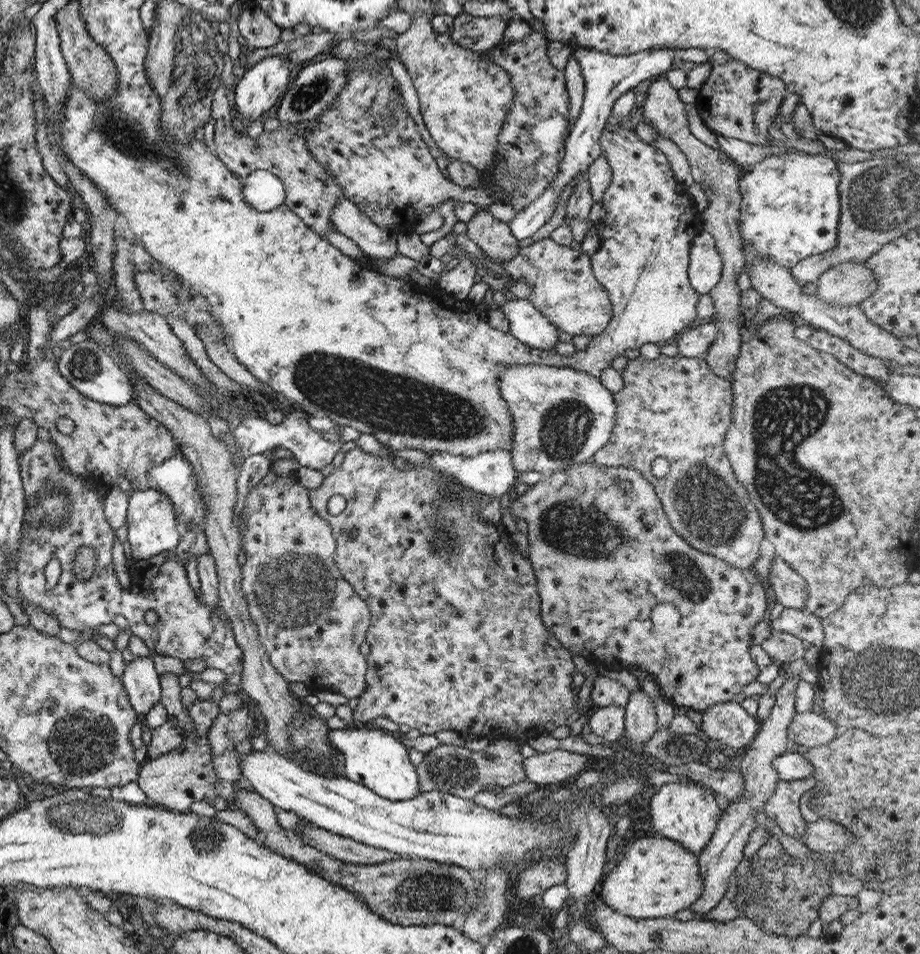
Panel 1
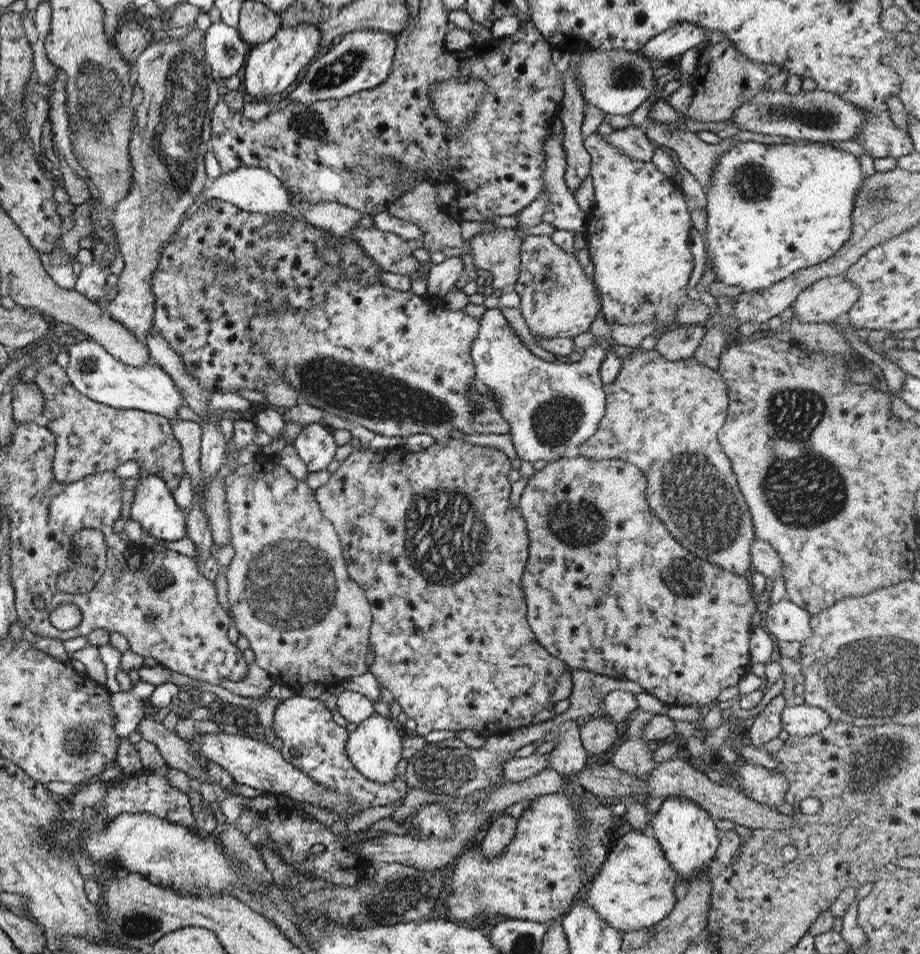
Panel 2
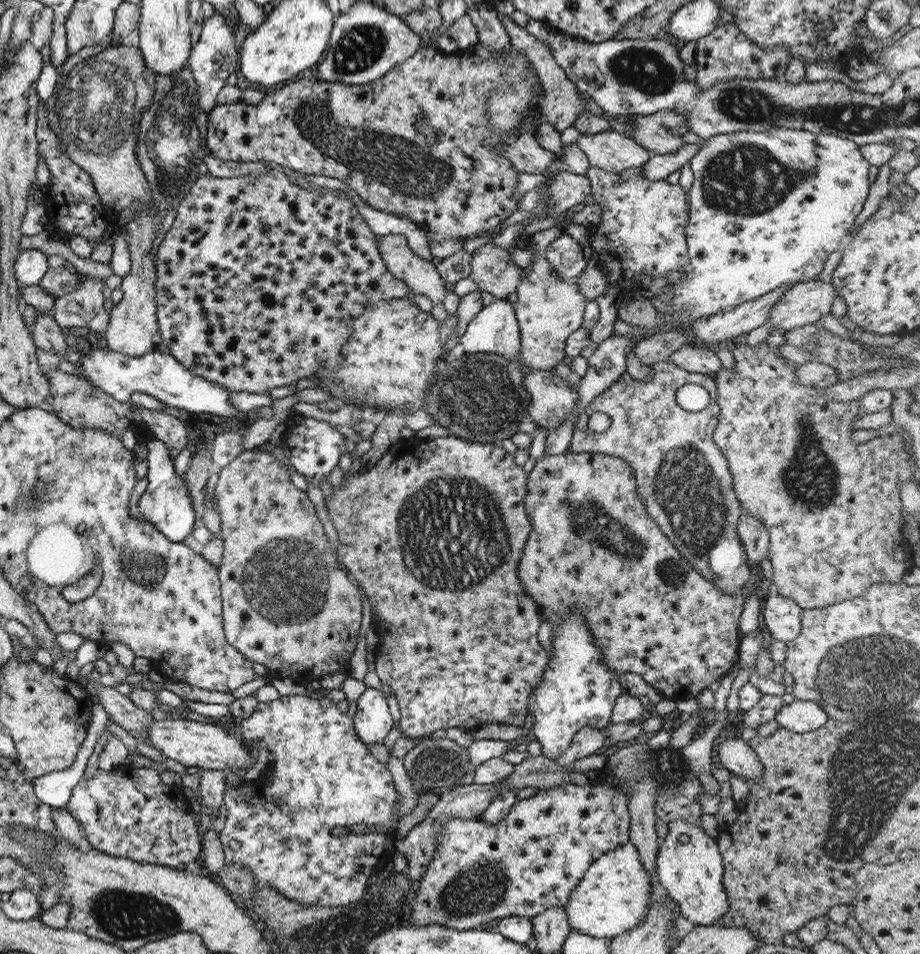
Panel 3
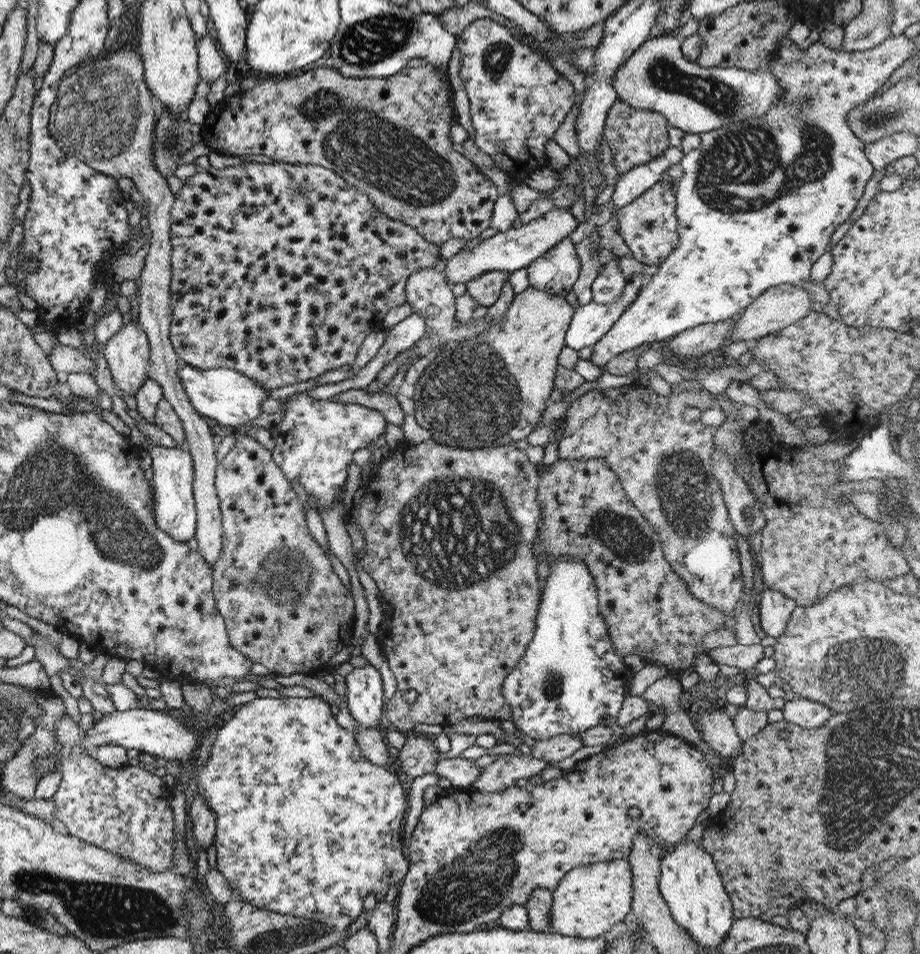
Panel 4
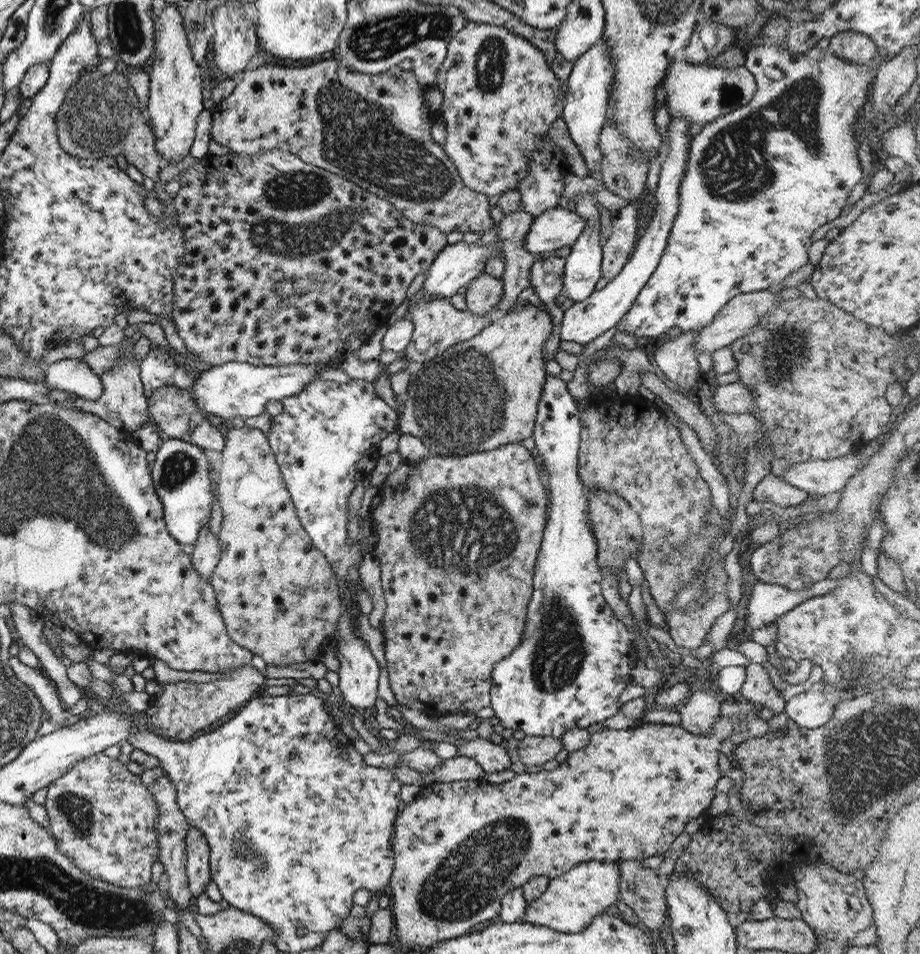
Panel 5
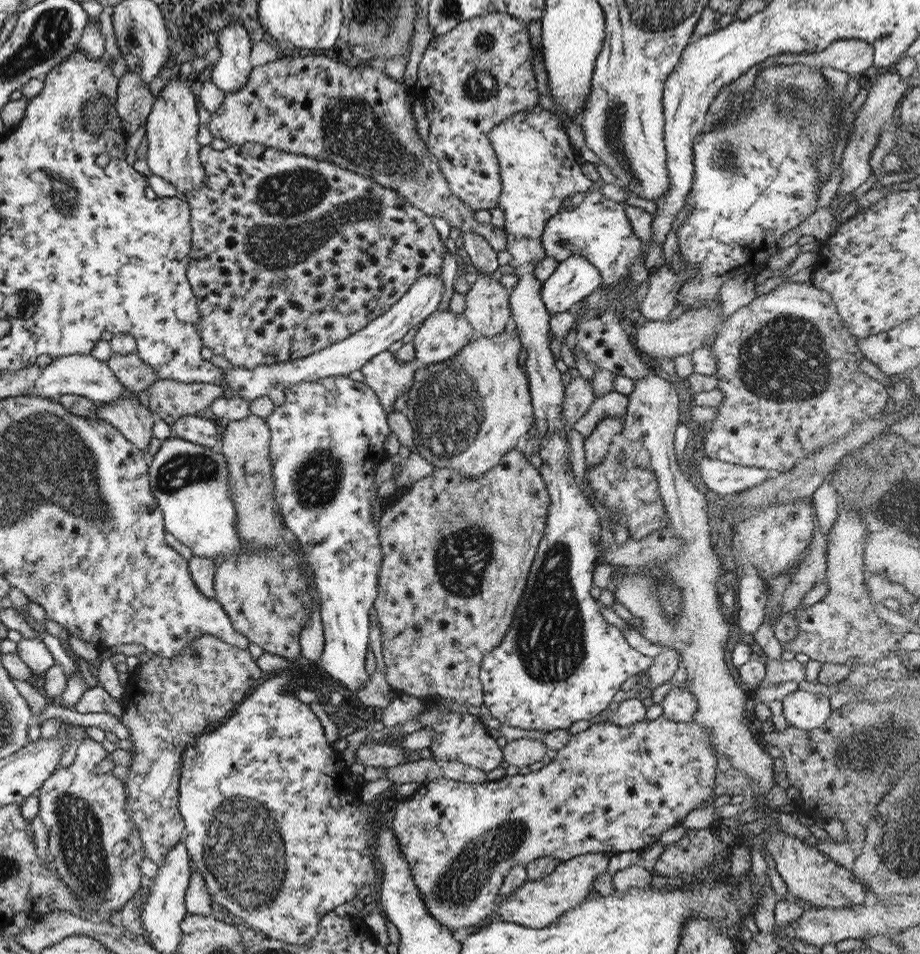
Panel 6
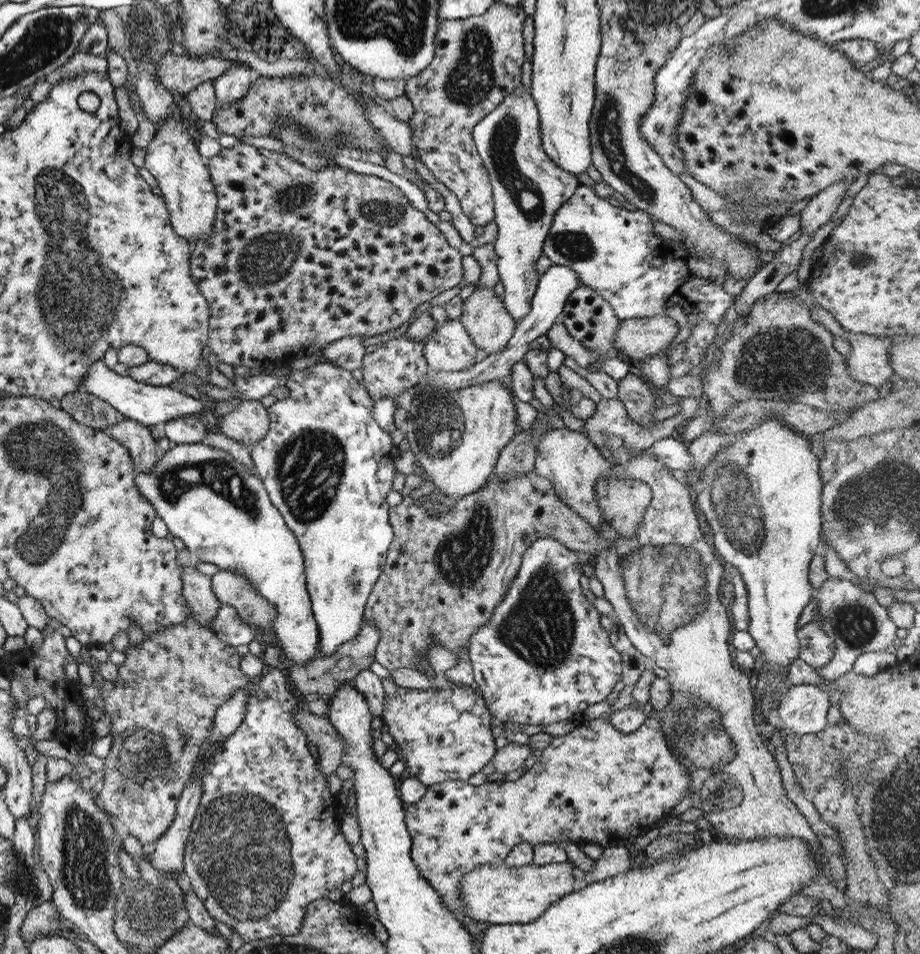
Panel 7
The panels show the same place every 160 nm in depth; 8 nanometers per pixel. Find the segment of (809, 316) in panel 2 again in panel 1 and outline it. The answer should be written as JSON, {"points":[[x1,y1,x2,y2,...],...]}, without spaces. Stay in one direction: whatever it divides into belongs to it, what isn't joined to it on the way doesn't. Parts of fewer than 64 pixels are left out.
{"points":[[841,262,823,271,816,280,814,295,828,305,858,305,877,290,877,281,862,262]]}

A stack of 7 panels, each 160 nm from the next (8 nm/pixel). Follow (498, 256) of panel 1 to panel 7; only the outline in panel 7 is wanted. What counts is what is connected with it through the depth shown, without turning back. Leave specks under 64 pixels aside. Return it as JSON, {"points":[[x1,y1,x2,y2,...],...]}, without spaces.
{"points":[[477,287,464,301,458,318,465,332,487,354,503,350,514,331,515,322,507,314,494,288]]}

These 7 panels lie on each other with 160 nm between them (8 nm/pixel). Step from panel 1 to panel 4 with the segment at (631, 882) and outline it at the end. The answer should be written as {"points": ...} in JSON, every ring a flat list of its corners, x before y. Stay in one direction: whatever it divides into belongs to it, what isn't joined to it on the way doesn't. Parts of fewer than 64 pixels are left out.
{"points":[[626,857,609,859,570,869,552,890,550,930,575,938,595,938,609,932,630,913,632,885]]}

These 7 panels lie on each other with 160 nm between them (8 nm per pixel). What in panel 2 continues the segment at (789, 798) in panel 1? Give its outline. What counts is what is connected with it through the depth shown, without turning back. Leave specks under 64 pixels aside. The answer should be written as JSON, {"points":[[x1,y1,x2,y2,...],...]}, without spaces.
{"points":[[745,762,741,766,733,764,732,768,740,774,747,798,774,810,784,803,788,784,781,773,752,762]]}

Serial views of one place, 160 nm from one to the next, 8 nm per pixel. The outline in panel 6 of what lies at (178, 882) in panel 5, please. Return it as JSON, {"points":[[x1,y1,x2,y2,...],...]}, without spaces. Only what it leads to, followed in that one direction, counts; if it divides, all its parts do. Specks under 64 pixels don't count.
{"points":[[205,634,192,640,189,647,185,647,173,659,153,655,145,664,138,664,135,673,125,684,125,695,121,701,126,710,119,720,127,728,127,740,133,744,133,748,129,750,133,754,129,766,130,773,123,781,126,790,126,809,130,814,130,821,133,821,134,827,138,830,144,856,154,865,161,865,169,849,185,835,184,824,178,811,180,756,184,746,193,738,222,723,263,678,263,673,250,658,247,650,235,649,221,639]]}

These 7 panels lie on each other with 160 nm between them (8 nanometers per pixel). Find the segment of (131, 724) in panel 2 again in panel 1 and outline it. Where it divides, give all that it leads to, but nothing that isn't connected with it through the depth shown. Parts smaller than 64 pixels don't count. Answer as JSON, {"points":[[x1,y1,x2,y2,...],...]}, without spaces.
{"points":[[133,658,125,664,121,674,121,682,129,699,131,708,135,712,135,722,141,722,141,739,146,747,151,738,150,728,145,723,146,713,160,697,160,682,153,668,153,660,148,658]]}

